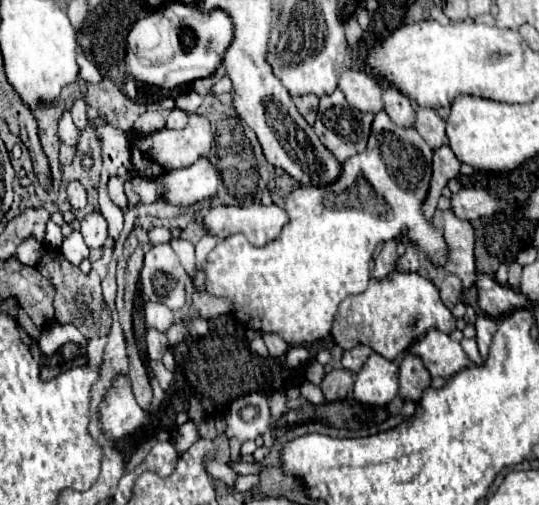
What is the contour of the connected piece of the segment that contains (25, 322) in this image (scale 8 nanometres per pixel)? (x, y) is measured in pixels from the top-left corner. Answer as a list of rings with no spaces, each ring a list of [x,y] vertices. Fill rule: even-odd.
[[[17,312],[17,322],[19,322],[19,326],[21,326],[33,340],[39,340],[39,336],[41,336],[41,328],[37,328],[25,312]]]

